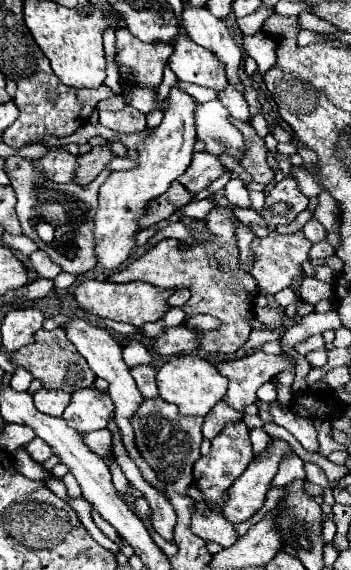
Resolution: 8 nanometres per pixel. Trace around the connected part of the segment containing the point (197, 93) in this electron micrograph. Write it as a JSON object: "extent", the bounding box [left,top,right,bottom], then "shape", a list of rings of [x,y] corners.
{"extent":[176,81,218,103],"shape":[[[178,81],[176,85],[180,85],[180,89],[184,89],[184,91],[188,91],[192,95],[192,99],[196,99],[198,103],[218,99],[218,91],[214,91],[214,89],[200,87],[200,85],[194,85],[194,83],[184,83],[184,81]]]}

